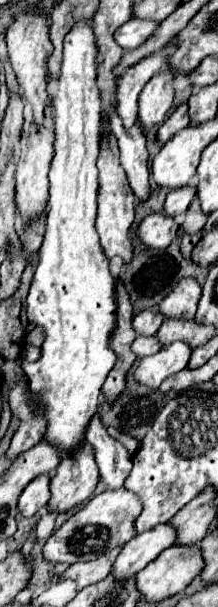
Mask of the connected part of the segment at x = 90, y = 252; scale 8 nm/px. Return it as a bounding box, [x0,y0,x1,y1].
[18,21,117,451]

